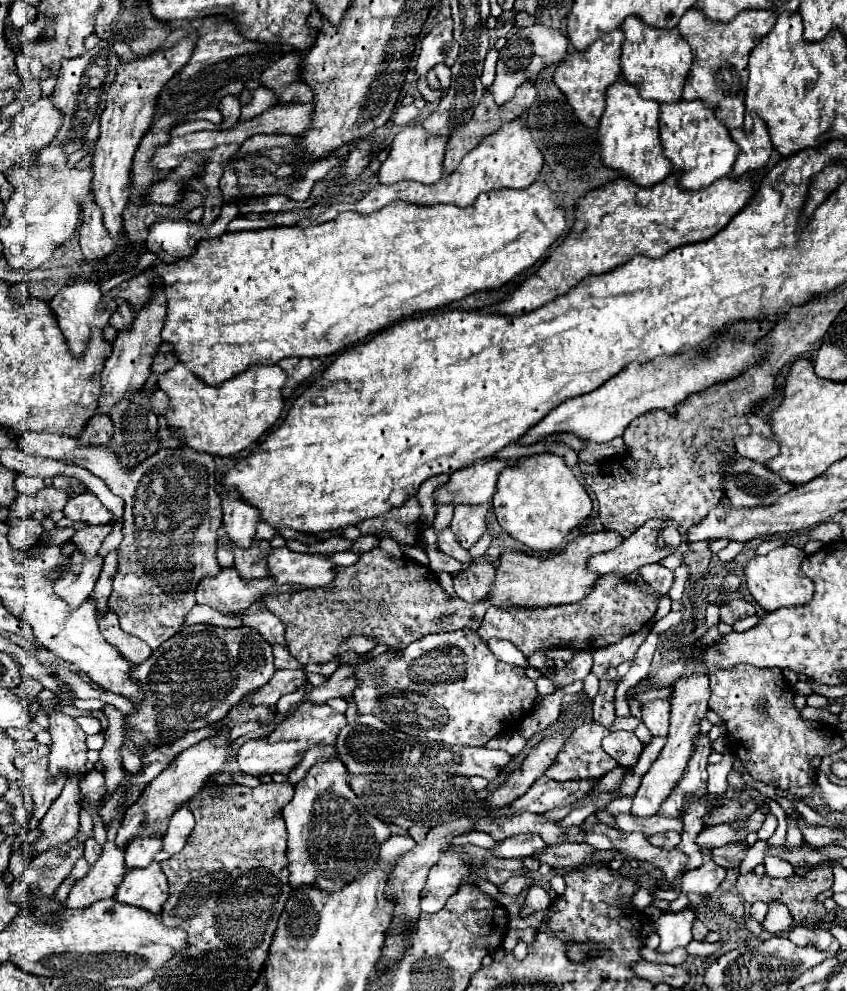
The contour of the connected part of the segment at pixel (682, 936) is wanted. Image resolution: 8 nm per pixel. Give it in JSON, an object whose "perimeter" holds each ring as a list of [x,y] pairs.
{"perimeter":[[[689,907],[677,915],[663,915],[657,921],[657,935],[661,937],[657,953],[665,955],[677,947],[685,947],[693,939],[691,935],[693,919],[695,919],[695,913]]]}

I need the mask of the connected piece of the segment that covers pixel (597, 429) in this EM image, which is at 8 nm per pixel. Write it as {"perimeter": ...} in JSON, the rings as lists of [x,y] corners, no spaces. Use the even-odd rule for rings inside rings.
{"perimeter":[[[719,335],[715,339],[719,341],[719,347],[711,357],[705,359],[701,359],[697,351],[687,349],[687,353],[681,351],[679,357],[657,357],[657,361],[651,361],[651,365],[627,365],[627,369],[623,369],[619,377],[607,381],[603,389],[587,393],[587,397],[567,399],[561,405],[557,405],[547,417],[543,417],[543,421],[539,421],[527,435],[519,439],[519,445],[533,445],[559,433],[571,433],[579,439],[593,443],[611,441],[615,437],[621,437],[625,427],[635,417],[651,409],[673,409],[673,405],[683,401],[687,395],[703,391],[725,377],[735,377],[735,373],[739,373],[743,365],[755,361],[755,353],[763,353],[759,341],[731,341],[719,339]]]}

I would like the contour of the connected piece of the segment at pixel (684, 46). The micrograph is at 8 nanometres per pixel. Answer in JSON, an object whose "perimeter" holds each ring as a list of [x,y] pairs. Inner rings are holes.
{"perimeter":[[[627,17],[623,23],[623,53],[621,53],[621,75],[639,87],[643,99],[653,99],[657,103],[671,103],[681,99],[681,89],[685,77],[693,63],[691,45],[677,27],[673,29],[657,29],[649,27],[639,17]]]}

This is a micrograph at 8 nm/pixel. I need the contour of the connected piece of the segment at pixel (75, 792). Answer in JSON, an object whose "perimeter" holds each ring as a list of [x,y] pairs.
{"perimeter":[[[73,773],[67,777],[61,795],[53,801],[47,815],[41,819],[39,829],[43,837],[33,845],[33,853],[43,853],[51,847],[57,847],[69,839],[73,839],[79,831],[79,795],[81,795],[81,773]]]}

